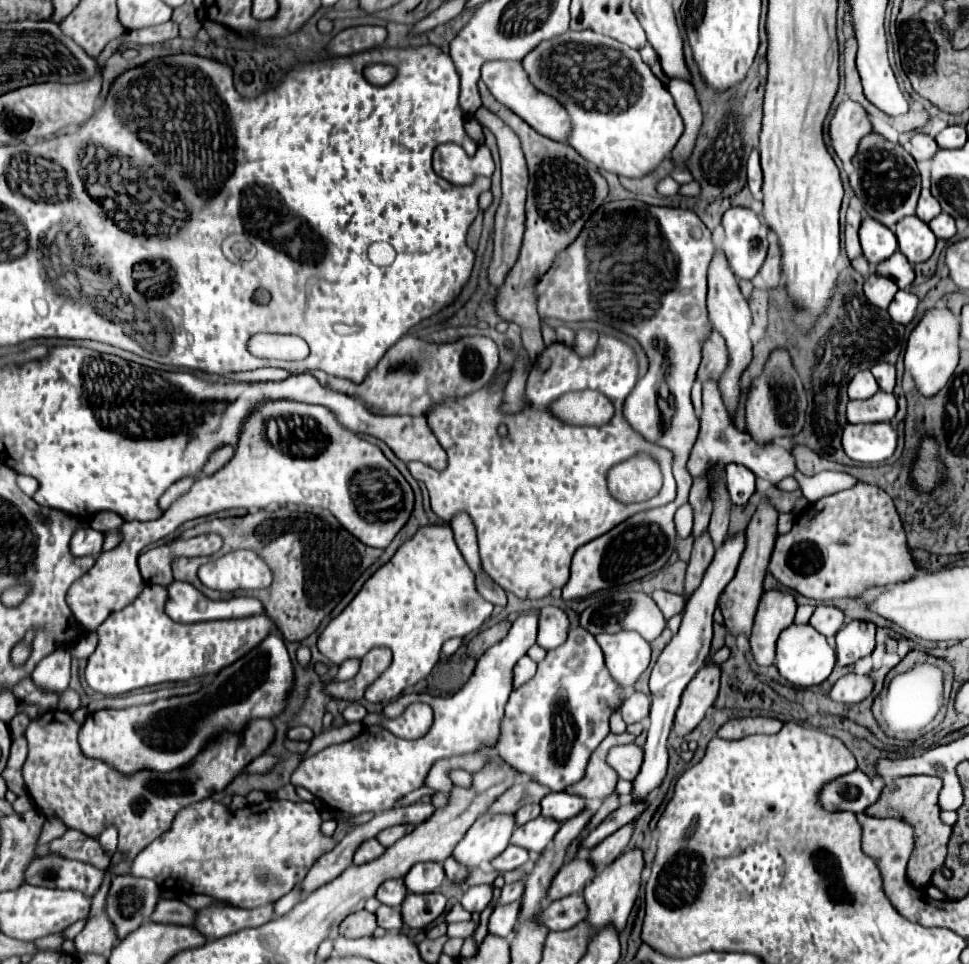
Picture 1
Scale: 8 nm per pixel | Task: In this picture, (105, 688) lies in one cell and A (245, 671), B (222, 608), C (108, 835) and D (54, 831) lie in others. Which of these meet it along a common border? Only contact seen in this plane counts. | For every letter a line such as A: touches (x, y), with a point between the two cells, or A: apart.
A: touches (243, 655)
B: touches (201, 621)
C: apart
D: apart

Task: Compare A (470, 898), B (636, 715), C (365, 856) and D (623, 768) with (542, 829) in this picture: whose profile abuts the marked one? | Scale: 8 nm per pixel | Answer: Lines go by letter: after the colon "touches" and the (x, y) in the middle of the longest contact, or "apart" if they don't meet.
A: apart
B: apart
C: apart
D: apart

